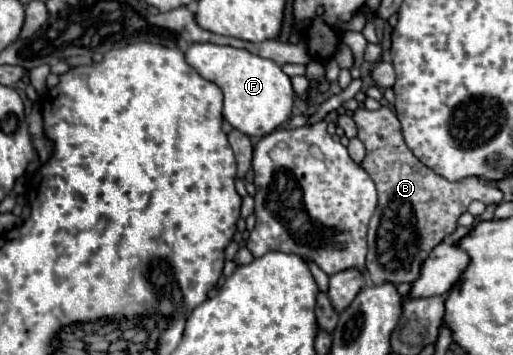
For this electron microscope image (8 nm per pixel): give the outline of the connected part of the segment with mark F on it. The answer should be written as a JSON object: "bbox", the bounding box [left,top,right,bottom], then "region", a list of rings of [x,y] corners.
{"bbox":[186,44,294,136],"region":[[[192,44],[186,50],[186,62],[206,80],[214,82],[224,94],[222,116],[232,124],[232,128],[248,136],[266,136],[278,126],[282,126],[294,104],[294,90],[290,76],[282,68],[266,58],[250,54],[248,50],[238,50],[232,46],[218,44]]]}

